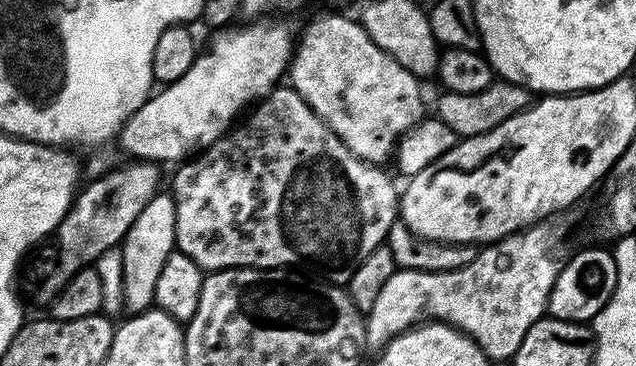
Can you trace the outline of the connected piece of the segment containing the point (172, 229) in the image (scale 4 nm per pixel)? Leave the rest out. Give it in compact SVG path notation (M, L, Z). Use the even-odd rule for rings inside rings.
M161 190L142 206L142 214L134 218L130 230L124 235L118 251L122 258L122 282L124 283L124 308L129 313L147 312L156 299L158 278L166 258L176 248L176 203L167 191Z

